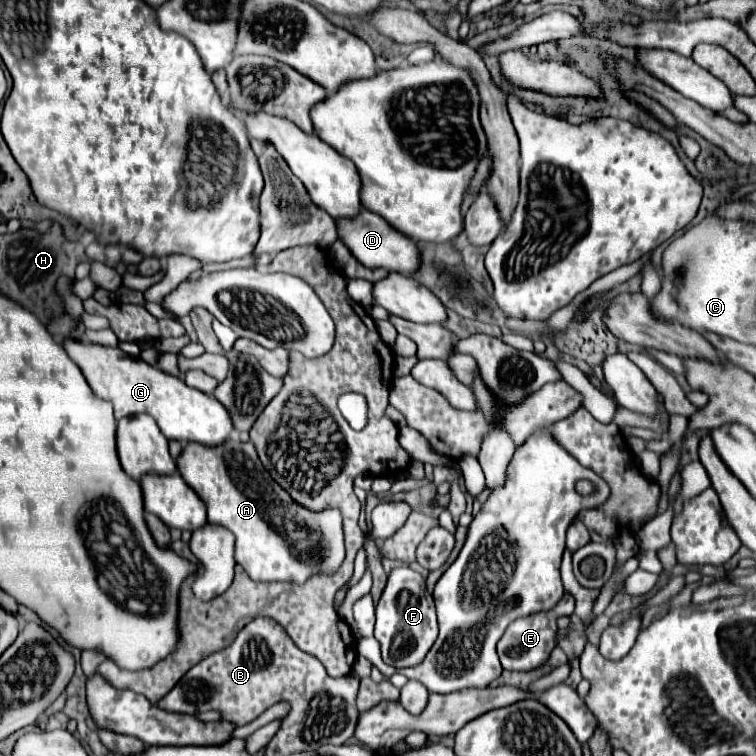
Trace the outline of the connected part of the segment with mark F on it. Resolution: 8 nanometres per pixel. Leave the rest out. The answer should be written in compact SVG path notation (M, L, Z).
M398 566L390 572L388 584L376 604L376 626L374 638L382 646L382 658L386 664L406 668L420 664L426 652L432 648L438 636L434 602L426 592L424 578L410 566Z

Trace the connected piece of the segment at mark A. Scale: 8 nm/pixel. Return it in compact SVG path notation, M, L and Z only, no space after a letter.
M228 438L218 446L206 444L186 444L180 456L176 458L176 466L180 476L198 492L198 496L206 502L208 522L220 524L228 528L236 536L236 562L244 566L248 576L258 582L272 580L290 580L290 582L306 582L314 572L334 572L338 564L344 560L344 536L342 536L342 516L338 510L310 512L300 504L294 504L290 496L272 480L266 468L260 464L252 442L240 442L238 438Z

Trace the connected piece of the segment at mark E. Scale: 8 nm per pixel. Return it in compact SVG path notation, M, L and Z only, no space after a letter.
M564 594L562 600L548 612L538 612L538 614L532 614L532 616L526 616L526 618L518 618L514 620L504 636L498 640L498 656L500 656L500 664L504 670L518 670L518 672L528 672L528 670L534 670L534 668L540 668L544 662L548 662L550 658L550 652L554 650L556 646L556 632L558 632L558 626L556 626L556 620L560 616L570 616L574 612L574 598L570 594Z

